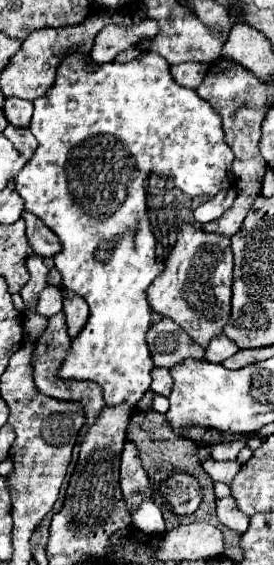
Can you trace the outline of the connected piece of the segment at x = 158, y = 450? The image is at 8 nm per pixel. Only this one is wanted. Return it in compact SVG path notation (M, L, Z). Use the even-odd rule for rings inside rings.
M133 411L131 415L131 421L129 421L129 427L127 427L127 439L135 443L135 447L139 449L139 459L143 463L143 469L147 471L149 479L151 479L151 489L153 489L153 503L159 505L159 509L163 511L163 517L165 517L165 523L169 529L181 525L181 523L193 523L193 521L205 521L205 523L211 523L215 527L219 527L219 519L215 515L215 495L213 495L213 481L211 477L203 471L199 459L197 459L197 445L195 441L191 441L189 437L181 437L181 435L175 435L165 419L165 415L157 413L157 411ZM175 473L189 473L193 475L199 485L201 485L201 493L203 493L203 501L201 505L197 507L197 515L187 515L187 517L179 517L177 513L173 513L171 509L171 503L167 501L165 497L165 483L169 477L173 477Z

